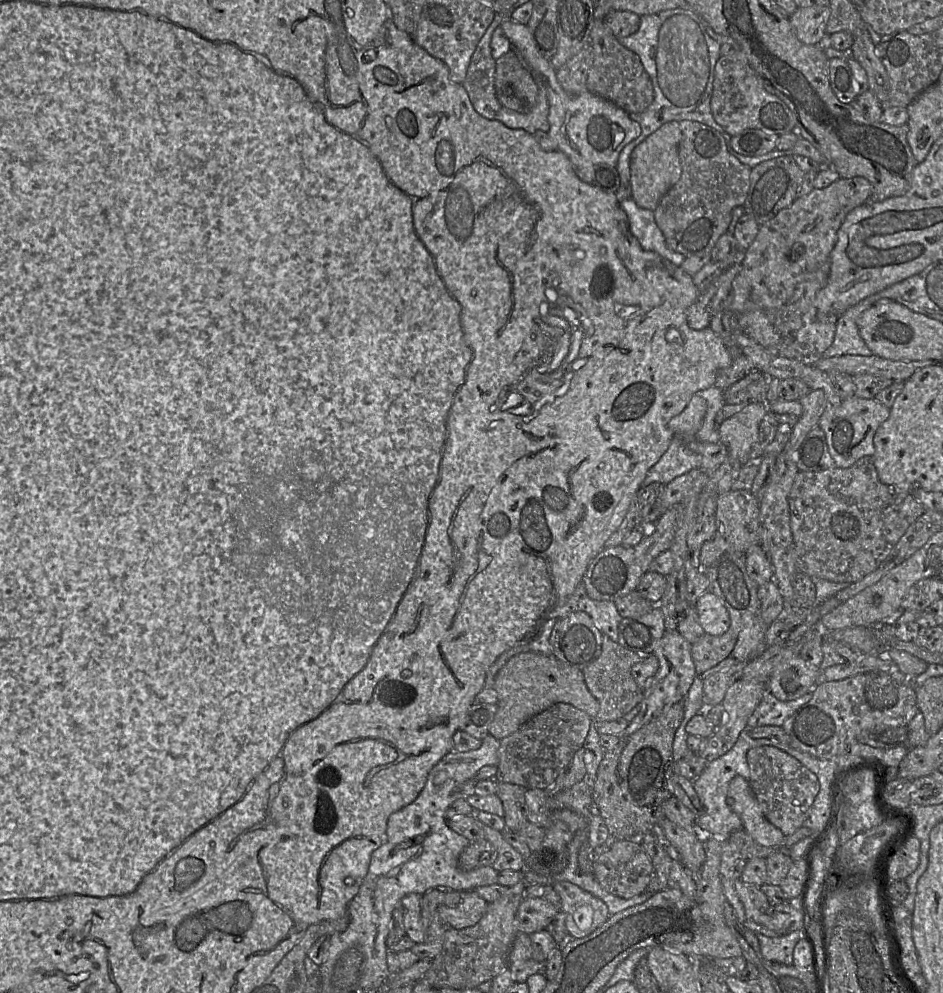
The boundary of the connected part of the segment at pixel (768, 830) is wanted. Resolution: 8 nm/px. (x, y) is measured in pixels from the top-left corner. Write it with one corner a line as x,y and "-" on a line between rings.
737,775
730,781
727,804
756,842
763,846
781,847
785,835
766,819
748,780

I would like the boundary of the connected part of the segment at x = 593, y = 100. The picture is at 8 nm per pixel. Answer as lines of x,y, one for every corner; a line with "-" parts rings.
507,19
500,27
512,46
519,49
532,71
539,73
546,81
550,124
548,134
557,144
558,150
570,159
575,168
597,164
616,167
622,149
641,134
639,123
632,120
623,109
590,91
577,96
568,94
558,82
557,70
537,48
527,24

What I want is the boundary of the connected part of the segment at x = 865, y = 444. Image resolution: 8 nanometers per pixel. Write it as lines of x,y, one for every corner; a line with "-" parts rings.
853,395
842,400
837,406
828,406
818,426
824,431
829,453
836,467
849,468
864,456
875,453
874,435
879,426
888,419
890,408
874,399

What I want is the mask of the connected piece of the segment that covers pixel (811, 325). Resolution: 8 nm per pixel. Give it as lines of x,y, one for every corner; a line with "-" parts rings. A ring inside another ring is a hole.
863,177
839,178
829,186
798,197
789,207
780,210
771,220
760,225
759,232
743,253
742,267
733,283
733,301
730,311
741,330
772,354
814,365
831,346
838,317
820,316
815,306
817,292
822,289
830,273
830,254
838,230
846,215
872,198
872,185

